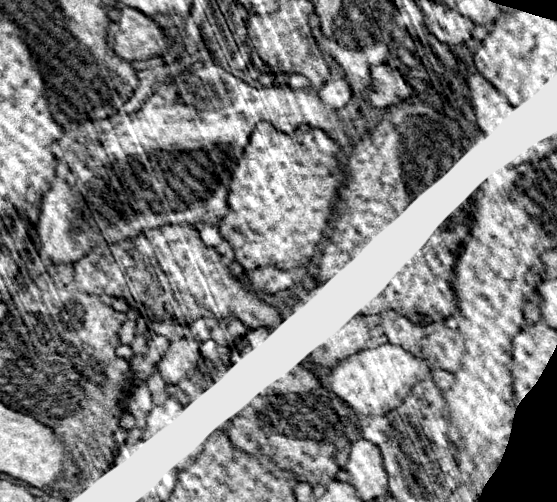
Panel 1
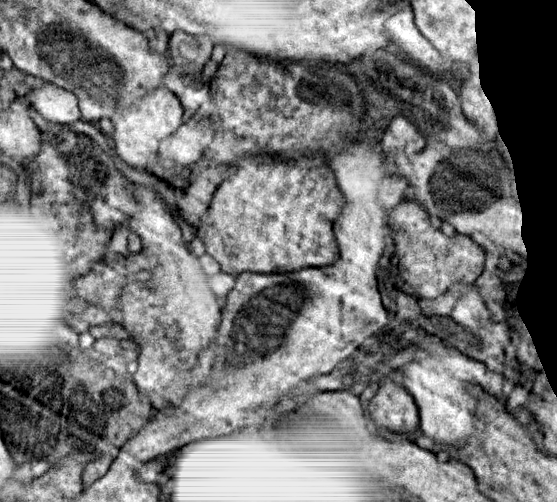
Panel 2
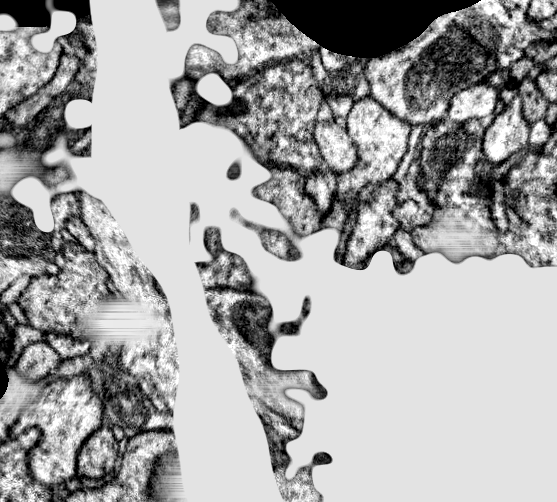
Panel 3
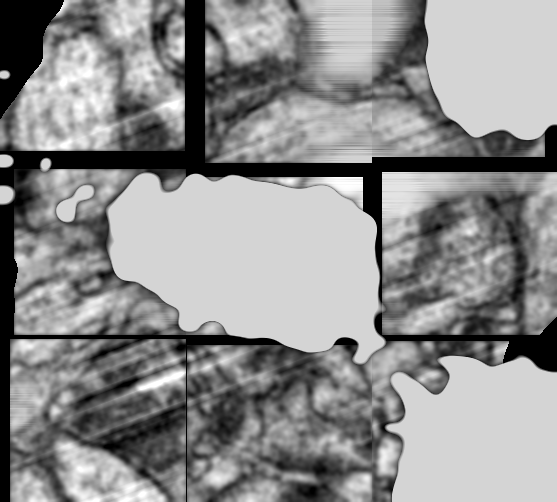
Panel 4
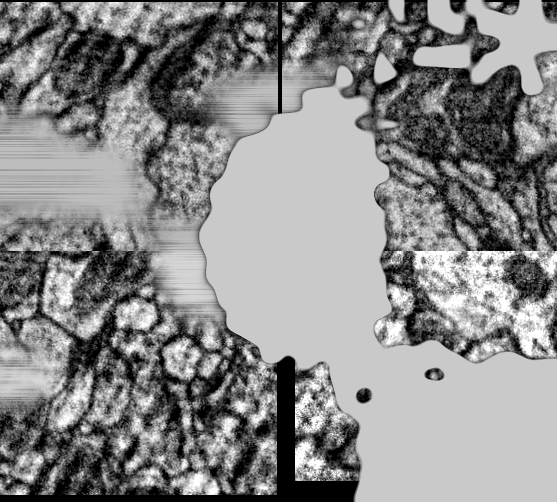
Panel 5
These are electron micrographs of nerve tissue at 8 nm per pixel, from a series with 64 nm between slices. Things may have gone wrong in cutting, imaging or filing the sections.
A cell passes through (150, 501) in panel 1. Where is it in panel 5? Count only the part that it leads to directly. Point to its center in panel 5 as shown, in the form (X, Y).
(200, 487)

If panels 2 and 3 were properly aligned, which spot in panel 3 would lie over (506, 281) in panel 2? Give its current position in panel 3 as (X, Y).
(0, 328)

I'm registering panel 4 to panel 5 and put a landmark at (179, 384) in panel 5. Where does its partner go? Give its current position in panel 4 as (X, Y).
(331, 478)

